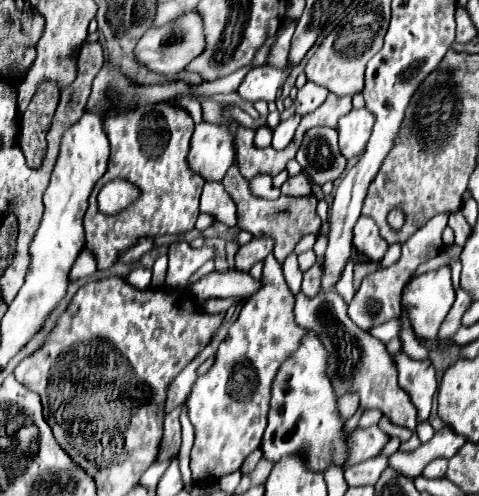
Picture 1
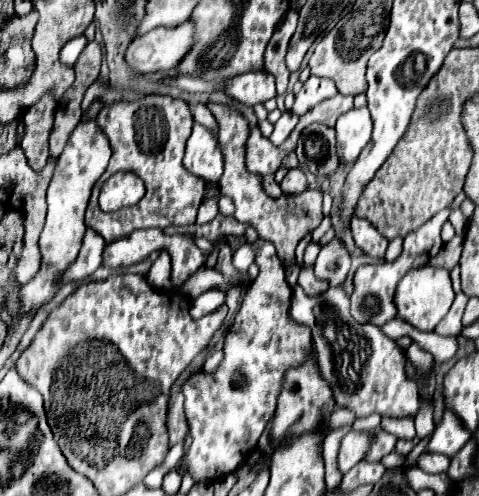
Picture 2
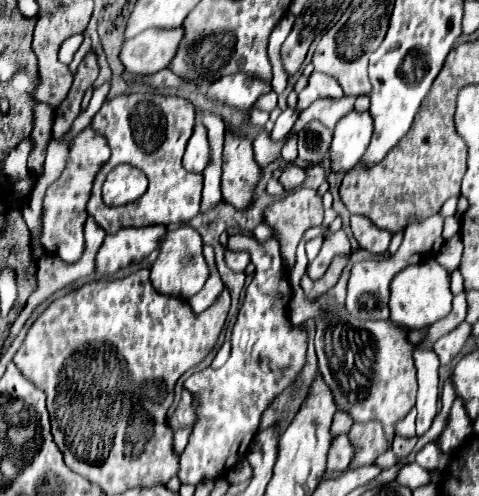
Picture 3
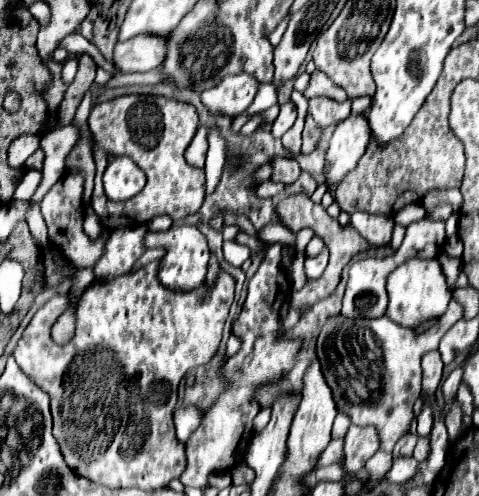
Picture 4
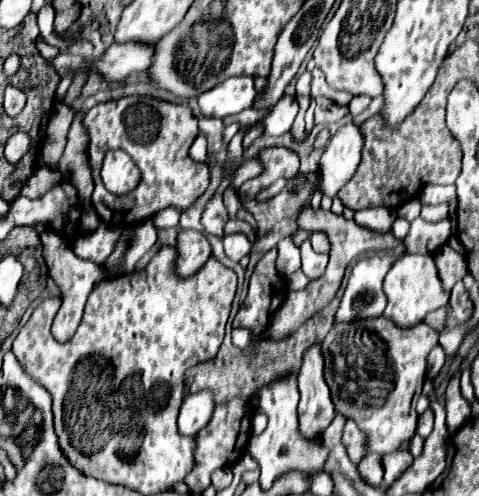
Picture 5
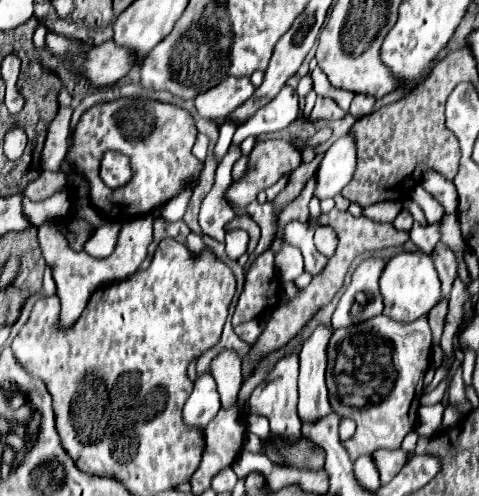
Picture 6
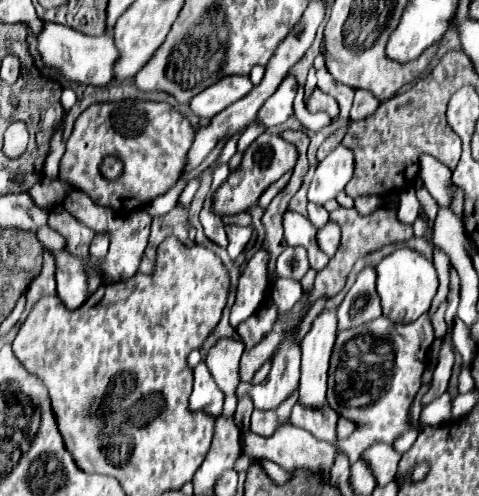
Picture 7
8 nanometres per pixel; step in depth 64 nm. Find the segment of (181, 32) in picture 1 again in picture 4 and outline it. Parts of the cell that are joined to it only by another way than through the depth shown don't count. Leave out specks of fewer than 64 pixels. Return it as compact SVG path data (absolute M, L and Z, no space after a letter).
M136 36L128 42L114 46L114 68L128 72L150 72L162 64L166 56L166 38L162 36Z

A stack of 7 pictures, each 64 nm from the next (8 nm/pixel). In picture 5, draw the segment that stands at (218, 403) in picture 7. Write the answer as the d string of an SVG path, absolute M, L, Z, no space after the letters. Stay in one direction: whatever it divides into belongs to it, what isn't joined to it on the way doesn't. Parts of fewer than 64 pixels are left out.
M204 388L196 394L188 394L184 398L184 404L180 406L178 416L178 428L184 434L198 434L200 428L208 424L214 412L214 394L210 388Z

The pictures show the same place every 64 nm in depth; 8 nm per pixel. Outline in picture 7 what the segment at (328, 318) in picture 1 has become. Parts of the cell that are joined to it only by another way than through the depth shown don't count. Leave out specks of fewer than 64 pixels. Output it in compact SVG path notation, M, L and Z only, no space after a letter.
M428 314L420 316L412 324L392 324L384 316L380 316L374 322L368 322L364 326L338 332L334 352L330 358L330 372L328 372L328 404L334 406L334 410L338 410L340 416L354 418L354 422L358 422L358 430L350 438L334 442L330 446L332 458L336 458L336 454L346 454L354 464L370 444L374 442L392 444L402 432L410 428L408 408L412 404L414 394L420 388L420 378L426 368L428 348L432 342L434 342L434 330L428 320Z

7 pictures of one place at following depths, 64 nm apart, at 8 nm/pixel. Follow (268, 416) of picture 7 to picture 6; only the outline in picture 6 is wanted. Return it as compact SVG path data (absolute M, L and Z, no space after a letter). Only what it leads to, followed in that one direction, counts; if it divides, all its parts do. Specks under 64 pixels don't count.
M250 414L246 416L246 426L252 434L260 436L260 438L266 438L270 434L270 422L266 416L260 416L260 414Z

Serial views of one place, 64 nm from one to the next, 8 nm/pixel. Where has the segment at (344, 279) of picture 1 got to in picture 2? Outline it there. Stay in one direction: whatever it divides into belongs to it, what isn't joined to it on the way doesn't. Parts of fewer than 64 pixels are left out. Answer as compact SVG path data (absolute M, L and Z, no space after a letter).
M334 236L322 246L318 260L314 264L314 276L318 280L330 280L330 286L340 286L350 270L350 254L346 244Z

